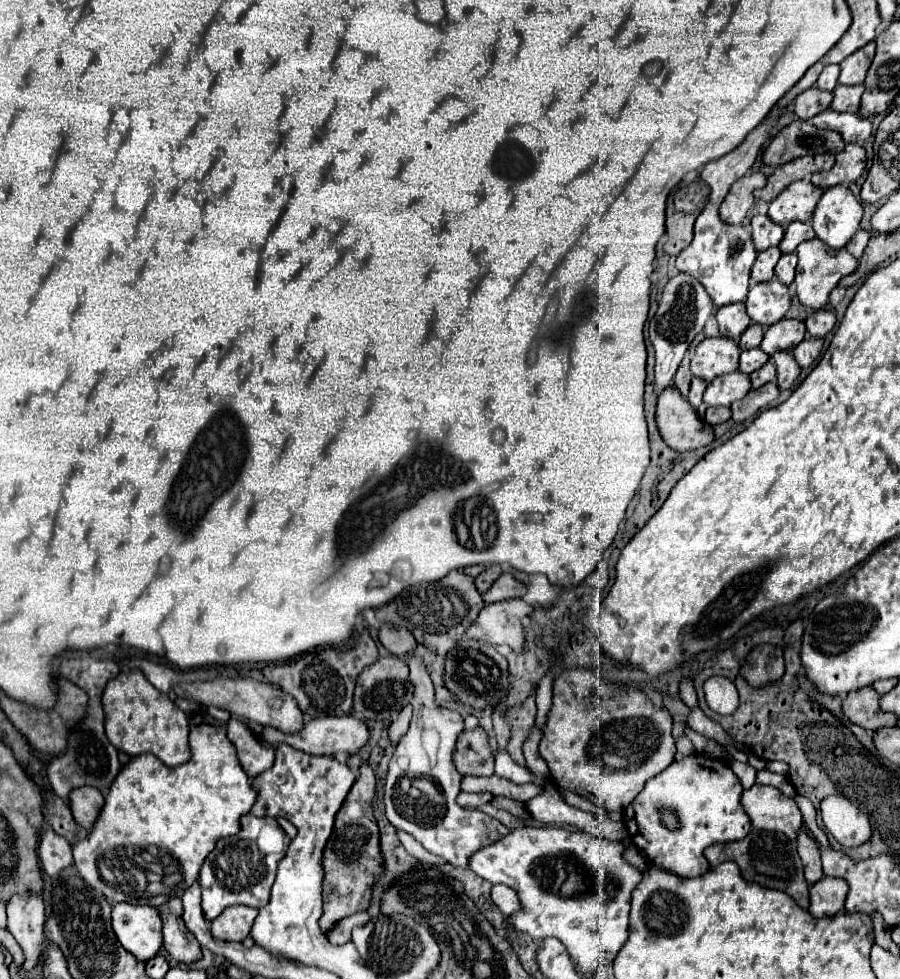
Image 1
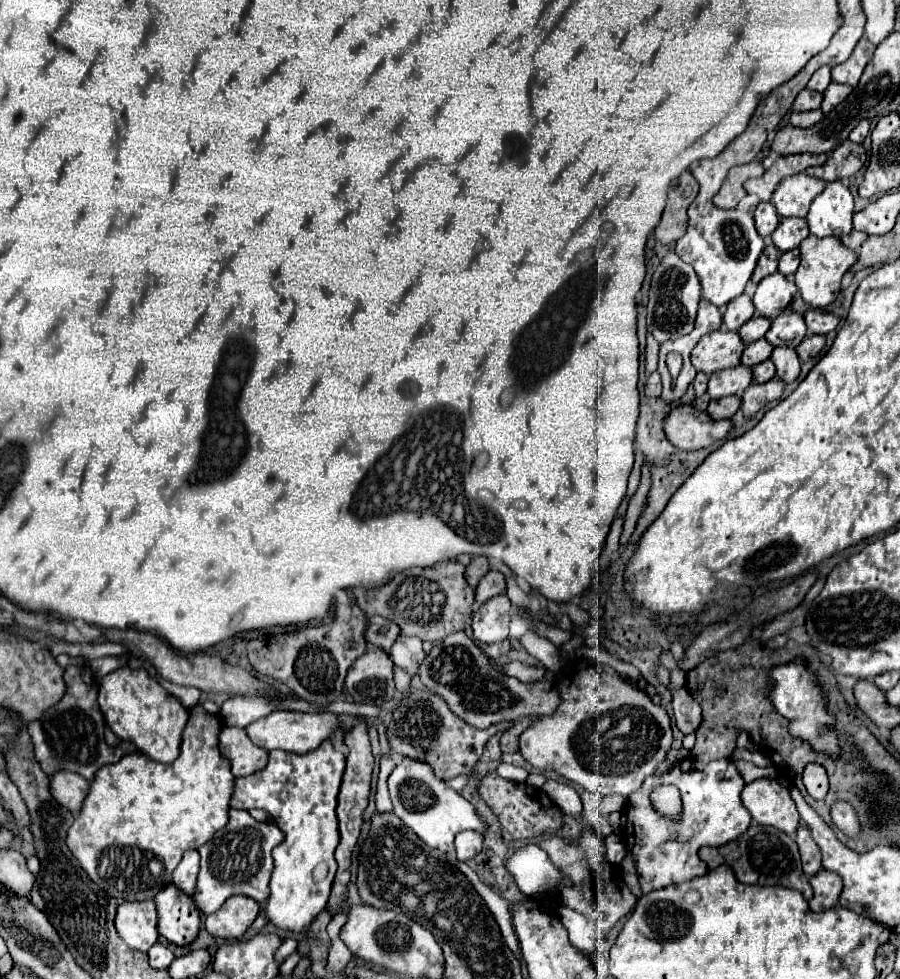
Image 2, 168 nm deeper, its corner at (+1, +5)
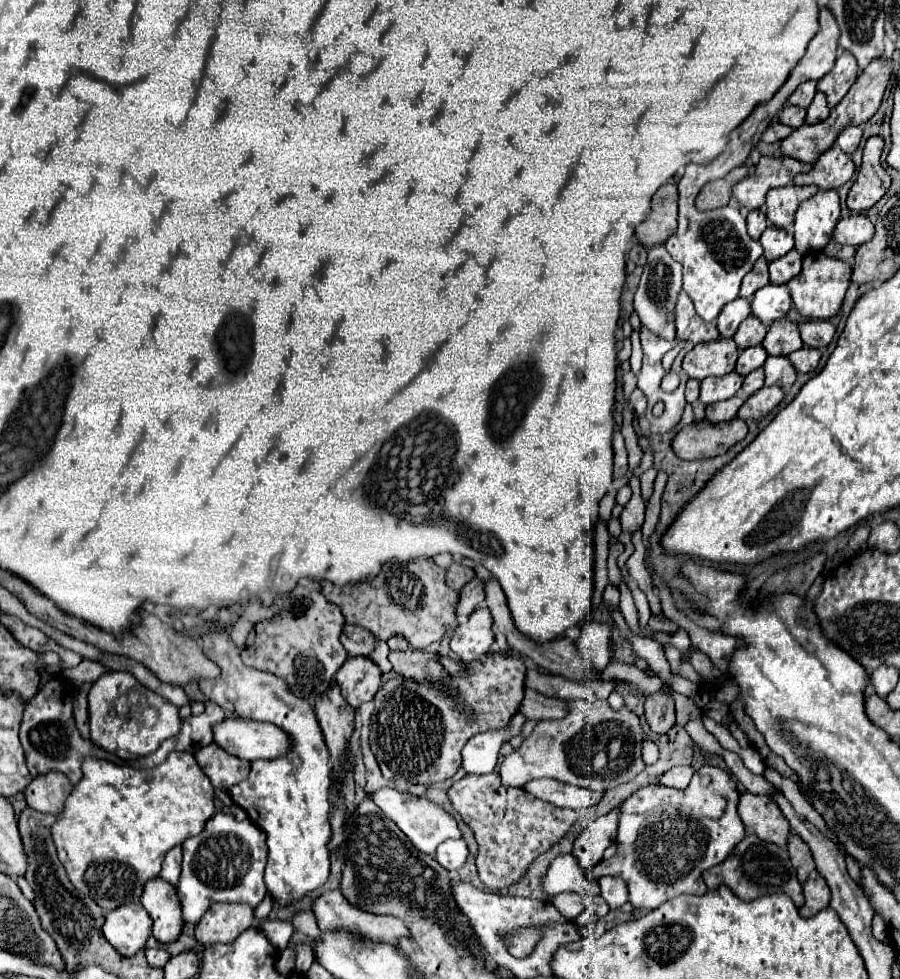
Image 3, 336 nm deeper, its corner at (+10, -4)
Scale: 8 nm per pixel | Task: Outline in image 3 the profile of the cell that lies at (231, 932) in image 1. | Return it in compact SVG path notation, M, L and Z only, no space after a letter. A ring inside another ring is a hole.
M215 903L195 925L195 939L201 945L233 943L253 923L253 907L245 903Z

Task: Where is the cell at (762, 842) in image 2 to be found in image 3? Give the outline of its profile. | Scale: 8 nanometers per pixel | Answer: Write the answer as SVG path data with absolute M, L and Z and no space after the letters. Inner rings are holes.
M753 833L745 835L745 839L739 843L739 847L733 849L733 853L727 857L727 861L723 861L715 869L703 873L703 881L705 881L707 889L715 889L717 885L723 883L743 901L753 901L753 899L757 899L761 895L769 895L769 893L785 893L793 899L793 903L797 907L803 905L801 883L797 881L795 869L791 867L787 849L779 847L779 845L765 843L759 837L755 837Z

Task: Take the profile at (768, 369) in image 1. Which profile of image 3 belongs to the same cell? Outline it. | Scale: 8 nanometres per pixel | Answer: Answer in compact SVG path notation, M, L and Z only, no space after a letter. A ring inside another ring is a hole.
M755 369L753 373L745 375L745 381L743 381L743 393L745 393L745 395L753 395L757 389L763 387L763 379L765 379L763 369Z

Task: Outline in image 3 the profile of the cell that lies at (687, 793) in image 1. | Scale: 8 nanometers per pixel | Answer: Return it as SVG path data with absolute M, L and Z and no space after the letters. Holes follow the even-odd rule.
M703 765L693 773L693 779L687 789L671 789L659 783L647 785L633 793L619 807L619 833L617 833L617 853L611 859L603 859L591 871L587 871L589 879L599 879L605 875L619 875L629 885L629 901L637 909L655 909L661 903L677 897L677 895L703 895L707 891L701 875L703 871L723 863L733 847L745 837L743 821L737 815L739 791L735 781L727 771L711 765Z

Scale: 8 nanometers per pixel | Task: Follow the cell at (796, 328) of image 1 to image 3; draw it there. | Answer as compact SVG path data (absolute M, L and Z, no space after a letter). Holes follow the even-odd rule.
M779 319L769 327L769 333L763 341L763 347L769 355L789 355L803 347L803 341L799 337L797 323L789 319Z

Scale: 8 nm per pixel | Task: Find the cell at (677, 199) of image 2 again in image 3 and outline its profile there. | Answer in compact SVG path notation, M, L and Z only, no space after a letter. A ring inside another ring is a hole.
M663 185L653 195L649 217L635 229L635 237L645 247L667 241L677 229L677 187Z

